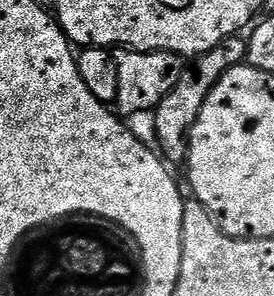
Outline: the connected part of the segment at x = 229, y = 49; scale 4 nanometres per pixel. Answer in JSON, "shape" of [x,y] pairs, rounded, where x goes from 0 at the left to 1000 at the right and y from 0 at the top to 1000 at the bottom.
{"shape":[[[858,118],[796,155],[781,155],[781,169],[752,169],[752,182],[712,193],[675,226],[664,264],[650,264],[650,291],[635,291],[635,304],[620,304],[620,318],[606,318],[606,331],[591,331],[584,355],[562,368],[569,473],[584,483],[580,510],[602,544],[624,547],[631,557],[668,557],[682,544],[686,459],[701,449],[708,412],[723,412],[723,385],[737,385],[737,358],[752,358],[752,331],[766,331],[766,304],[781,304],[781,291],[796,291],[796,277],[810,264],[810,250],[825,250],[825,236],[894,213],[901,196],[901,132]]]}

